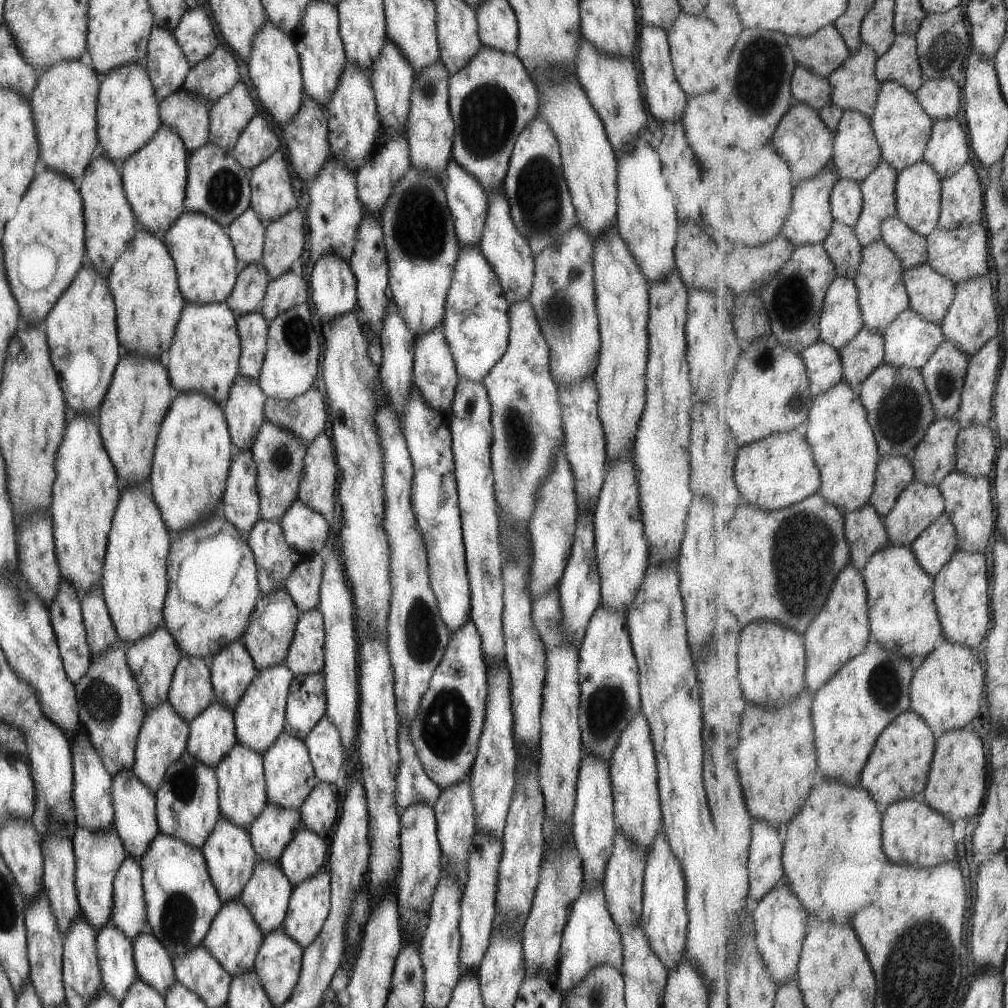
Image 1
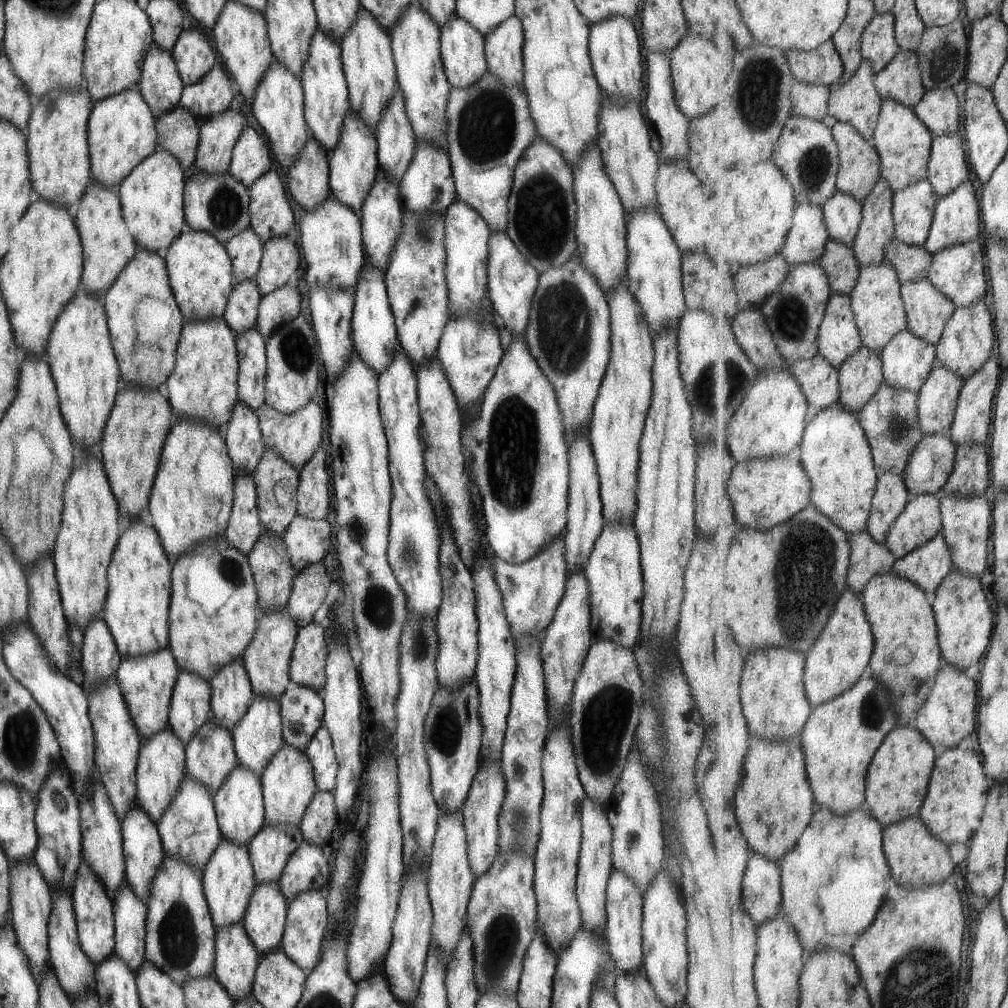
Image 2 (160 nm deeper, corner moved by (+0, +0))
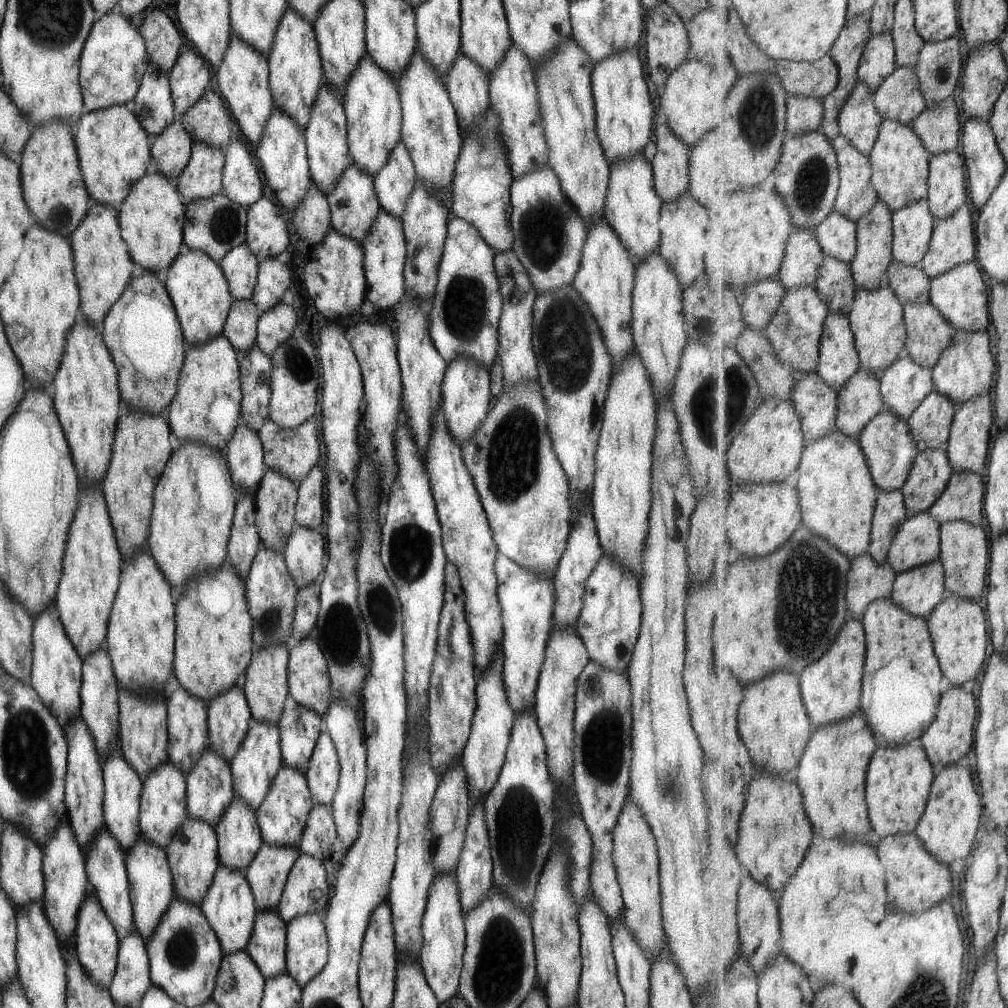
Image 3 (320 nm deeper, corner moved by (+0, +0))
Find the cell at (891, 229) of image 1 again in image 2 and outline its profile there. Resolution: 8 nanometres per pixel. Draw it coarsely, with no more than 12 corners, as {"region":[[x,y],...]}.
{"region":[[896,238],[886,260],[903,285],[925,281],[933,258]]}

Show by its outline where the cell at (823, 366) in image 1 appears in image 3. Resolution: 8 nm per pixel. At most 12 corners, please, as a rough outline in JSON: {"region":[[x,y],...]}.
{"region":[[795,372],[792,400],[806,446],[836,428],[838,393]]}

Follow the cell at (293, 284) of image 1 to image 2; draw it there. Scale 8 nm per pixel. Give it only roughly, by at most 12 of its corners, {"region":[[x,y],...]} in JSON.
{"region":[[285,284],[259,302],[256,330],[269,337],[301,310]]}

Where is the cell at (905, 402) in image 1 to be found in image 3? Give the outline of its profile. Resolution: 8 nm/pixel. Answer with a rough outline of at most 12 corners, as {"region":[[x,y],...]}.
{"region":[[886,408],[857,440],[878,489],[903,491],[920,454]]}

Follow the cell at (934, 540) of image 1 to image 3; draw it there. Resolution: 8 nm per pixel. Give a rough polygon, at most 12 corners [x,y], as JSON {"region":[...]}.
{"region":[[938,559],[896,574],[890,598],[927,619],[946,595]]}

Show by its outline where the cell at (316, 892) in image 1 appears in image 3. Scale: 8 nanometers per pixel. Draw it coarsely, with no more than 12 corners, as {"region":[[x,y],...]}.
{"region":[[320,913],[285,924],[285,972],[303,988],[327,962]]}

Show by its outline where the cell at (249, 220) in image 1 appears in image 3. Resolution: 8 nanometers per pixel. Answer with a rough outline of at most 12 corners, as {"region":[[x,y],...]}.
{"region":[[246,243],[218,261],[234,300],[250,300],[258,274]]}

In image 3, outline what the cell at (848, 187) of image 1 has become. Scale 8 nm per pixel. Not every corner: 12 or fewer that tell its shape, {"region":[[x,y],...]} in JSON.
{"region":[[833,210],[817,226],[825,256],[847,264],[858,252],[858,222]]}

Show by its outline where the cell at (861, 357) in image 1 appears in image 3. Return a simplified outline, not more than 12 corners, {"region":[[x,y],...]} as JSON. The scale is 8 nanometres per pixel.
{"region":[[863,368],[839,390],[836,427],[855,439],[886,410]]}

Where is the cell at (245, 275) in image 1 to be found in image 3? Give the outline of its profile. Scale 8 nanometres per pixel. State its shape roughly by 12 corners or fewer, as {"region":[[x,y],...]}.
{"region":[[233,300],[222,334],[235,352],[255,345],[259,313]]}

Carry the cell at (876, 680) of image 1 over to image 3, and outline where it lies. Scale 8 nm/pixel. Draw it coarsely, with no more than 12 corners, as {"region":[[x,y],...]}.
{"region":[[863,710],[813,728],[794,778],[824,838],[869,842]]}

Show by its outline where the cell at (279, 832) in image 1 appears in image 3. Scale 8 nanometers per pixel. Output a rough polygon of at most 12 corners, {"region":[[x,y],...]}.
{"region":[[261,842],[243,870],[258,910],[277,908],[298,848]]}

